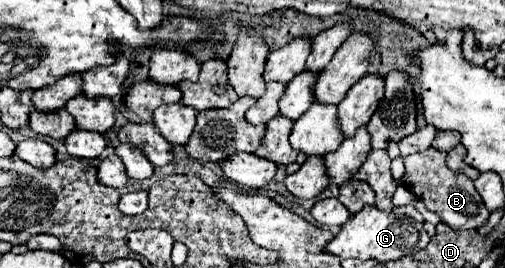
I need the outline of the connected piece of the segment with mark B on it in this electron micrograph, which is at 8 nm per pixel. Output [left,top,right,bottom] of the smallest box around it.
[405,148,489,230]

